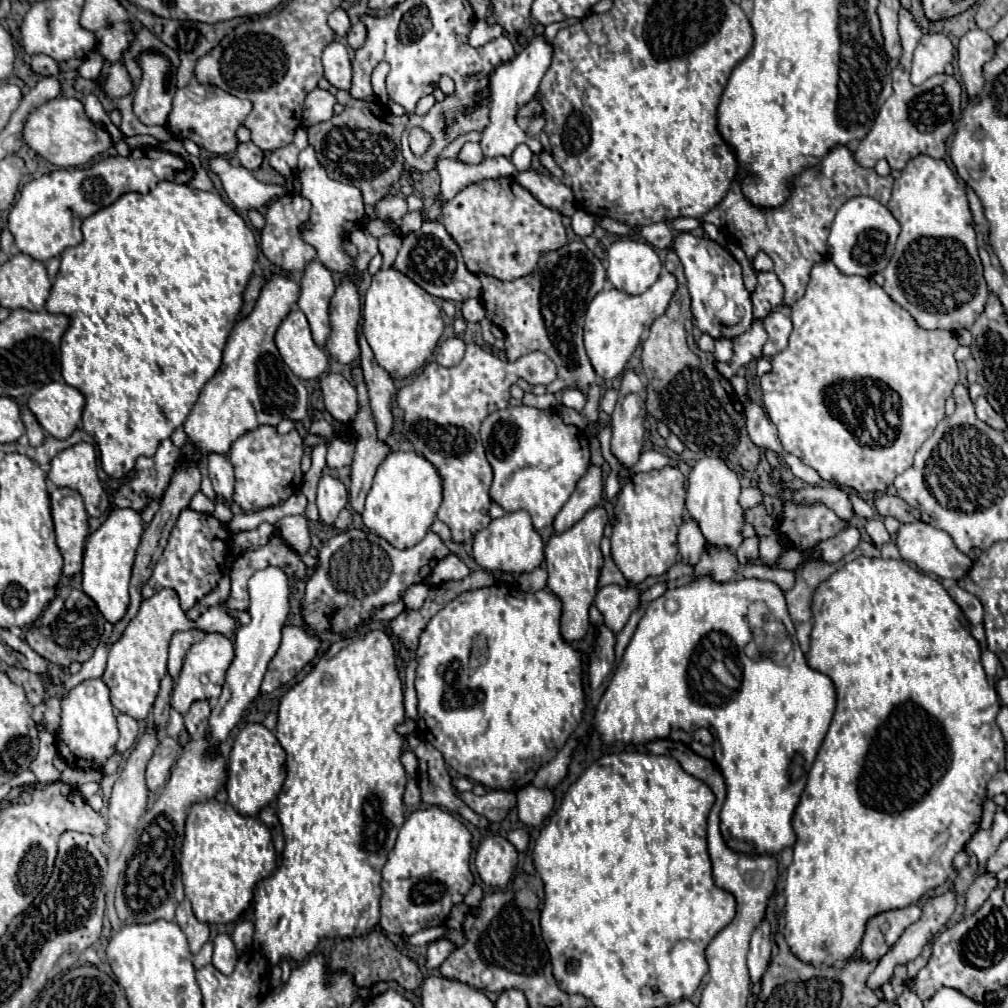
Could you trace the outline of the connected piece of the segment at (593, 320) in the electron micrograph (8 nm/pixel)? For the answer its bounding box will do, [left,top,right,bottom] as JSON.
[585,272,677,380]

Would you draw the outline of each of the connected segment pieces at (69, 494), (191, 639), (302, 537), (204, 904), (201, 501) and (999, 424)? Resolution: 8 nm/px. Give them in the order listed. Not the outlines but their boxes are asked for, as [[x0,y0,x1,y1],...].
[[51,488,89,576],[167,628,205,680],[275,516,311,554],[181,798,275,924],[189,492,215,514],[975,396,1007,432]]

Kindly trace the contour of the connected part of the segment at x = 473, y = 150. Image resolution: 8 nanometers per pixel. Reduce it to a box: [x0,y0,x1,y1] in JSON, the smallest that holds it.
[457,142,483,164]

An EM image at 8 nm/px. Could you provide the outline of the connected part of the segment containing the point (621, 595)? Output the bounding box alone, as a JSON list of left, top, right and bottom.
[595,584,639,634]

